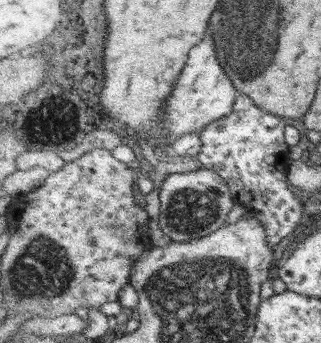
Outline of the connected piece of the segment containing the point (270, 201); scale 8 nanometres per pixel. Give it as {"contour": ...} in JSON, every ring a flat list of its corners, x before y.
{"contour":[[241,93,233,114,211,124,204,132,204,147,198,156,205,167,216,170,227,180,234,197,246,209,245,217,256,216,261,219,268,232,268,243,275,249,303,224,305,218,305,200,293,190,290,181,289,173,294,160,291,159,291,146,285,138,285,128,287,122,283,118,261,109,254,97]]}

